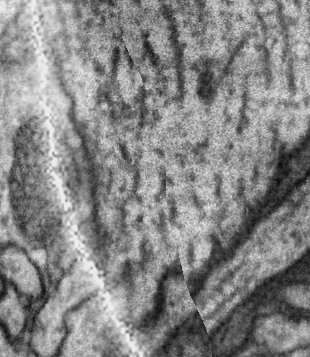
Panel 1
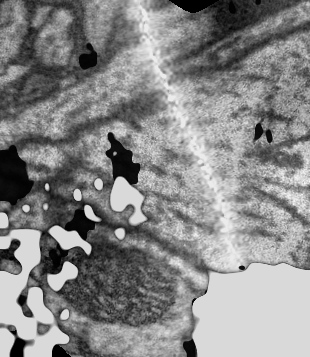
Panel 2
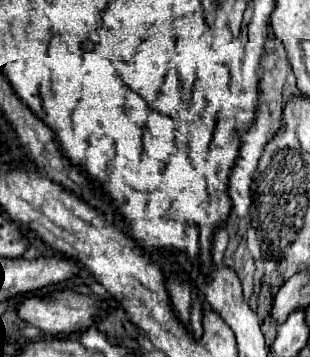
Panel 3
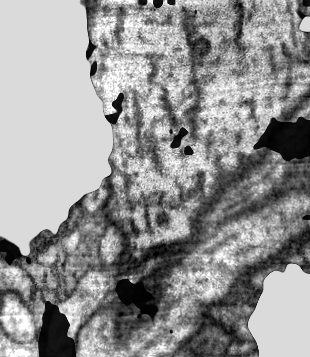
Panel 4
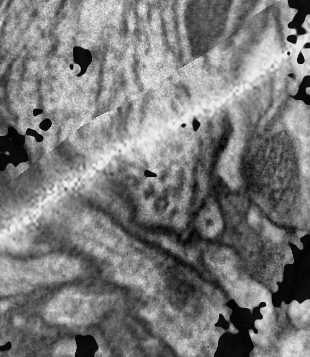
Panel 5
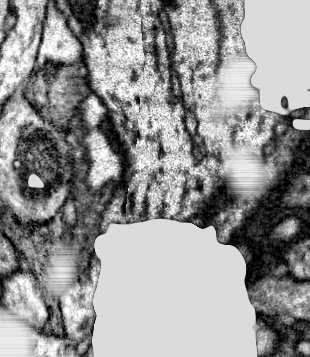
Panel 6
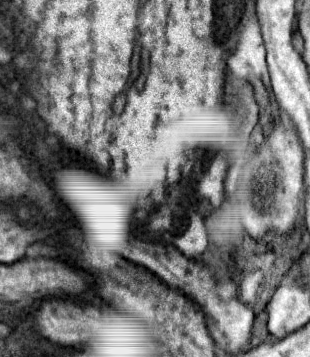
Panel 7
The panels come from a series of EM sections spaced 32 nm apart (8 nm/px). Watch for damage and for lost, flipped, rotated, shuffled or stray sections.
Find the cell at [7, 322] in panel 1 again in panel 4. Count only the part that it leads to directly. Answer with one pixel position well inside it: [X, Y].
[14, 317]

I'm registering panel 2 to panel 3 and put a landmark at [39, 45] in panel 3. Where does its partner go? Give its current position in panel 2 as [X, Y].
[301, 113]

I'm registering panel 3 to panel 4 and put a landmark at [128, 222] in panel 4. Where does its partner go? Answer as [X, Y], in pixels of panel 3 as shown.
[206, 216]

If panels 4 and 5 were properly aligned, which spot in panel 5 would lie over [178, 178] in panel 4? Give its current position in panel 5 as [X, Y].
[144, 163]

